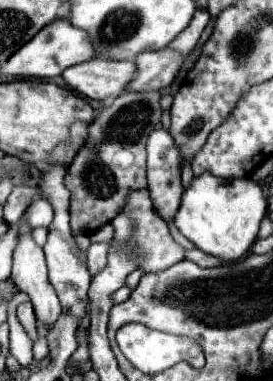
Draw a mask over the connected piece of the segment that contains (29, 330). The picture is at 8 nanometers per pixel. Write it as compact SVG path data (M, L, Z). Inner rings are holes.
M22 302L22 304L18 306L18 320L20 320L20 324L24 326L26 334L28 334L32 340L36 340L36 316L34 316L34 308L32 308L30 302Z

